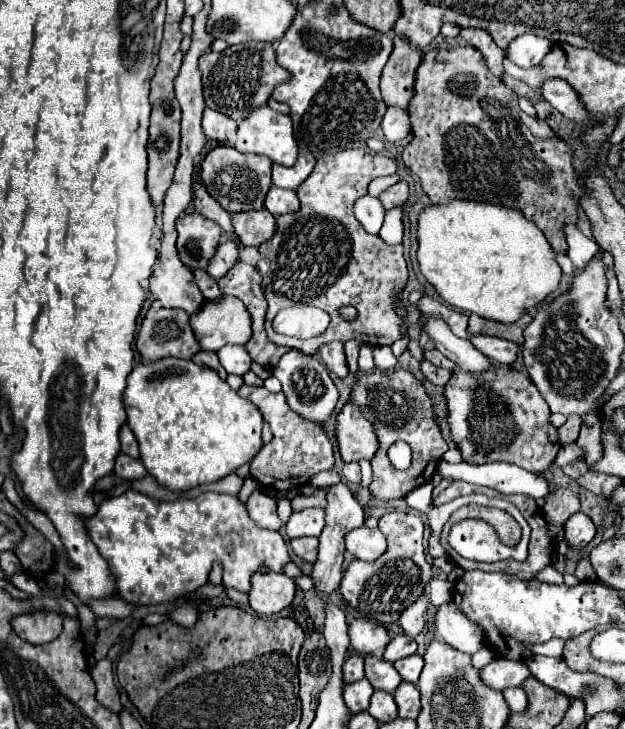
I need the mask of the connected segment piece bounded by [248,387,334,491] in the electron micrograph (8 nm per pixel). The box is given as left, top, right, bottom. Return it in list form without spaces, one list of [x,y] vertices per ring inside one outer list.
[[[252,387],[248,401],[252,401],[260,409],[274,435],[272,441],[266,447],[262,447],[256,453],[256,457],[252,457],[250,463],[250,477],[254,477],[260,485],[286,491],[290,487],[286,485],[290,483],[290,479],[294,479],[298,485],[306,485],[312,475],[316,475],[318,471],[326,471],[334,465],[332,443],[326,437],[324,429],[306,423],[300,415],[290,411],[282,393],[270,393],[266,387]]]

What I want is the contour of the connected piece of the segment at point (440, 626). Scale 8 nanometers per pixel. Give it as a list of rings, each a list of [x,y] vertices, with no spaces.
[[[452,599],[444,603],[436,613],[436,635],[448,645],[466,653],[476,653],[486,645],[482,631],[476,627],[476,623],[466,619],[466,615],[456,607]]]

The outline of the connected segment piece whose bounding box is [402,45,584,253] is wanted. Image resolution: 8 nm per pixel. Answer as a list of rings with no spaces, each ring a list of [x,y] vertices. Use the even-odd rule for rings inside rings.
[[[462,45],[454,49],[430,49],[422,55],[408,111],[412,113],[414,139],[402,151],[402,159],[406,167],[420,177],[422,189],[432,203],[446,203],[448,199],[478,199],[518,207],[544,233],[556,253],[568,249],[562,225],[576,223],[576,205],[584,193],[580,175],[572,169],[570,145],[556,137],[544,121],[526,115],[518,107],[518,95],[490,73],[486,59],[478,49]]]

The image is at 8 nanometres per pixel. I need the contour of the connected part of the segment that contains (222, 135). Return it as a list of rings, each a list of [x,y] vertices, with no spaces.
[[[204,109],[202,129],[208,139],[214,139],[218,143],[226,143],[228,135],[236,129],[236,121],[232,121],[230,117],[226,117],[214,109]]]

